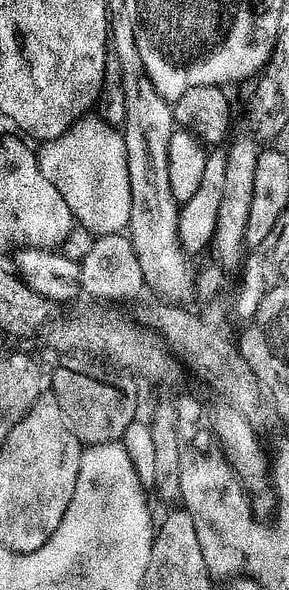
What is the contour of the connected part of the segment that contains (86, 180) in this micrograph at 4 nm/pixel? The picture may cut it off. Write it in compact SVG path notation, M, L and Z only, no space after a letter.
M81 118L73 123L64 135L45 142L41 146L44 148L39 148L38 151L40 168L46 177L46 181L50 181L50 185L54 185L54 189L58 189L58 193L62 193L66 205L70 205L73 220L79 226L81 223L86 230L93 231L93 236L96 237L118 235L129 230L128 222L132 216L132 190L130 189L128 154L126 153L123 134L117 128L115 131L112 128L115 126L111 122L105 121L103 118L101 118L102 120L92 118Z

